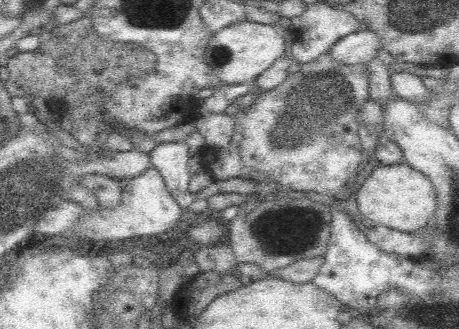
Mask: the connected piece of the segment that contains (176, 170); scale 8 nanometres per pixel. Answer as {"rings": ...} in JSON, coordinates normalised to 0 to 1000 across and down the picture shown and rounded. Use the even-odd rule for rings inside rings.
{"rings":[[[407,429],[346,435],[329,459],[333,514],[355,532],[364,581],[386,605],[399,599],[399,593],[412,593],[412,550],[416,550],[420,532],[412,526],[407,495],[412,495]]]}

